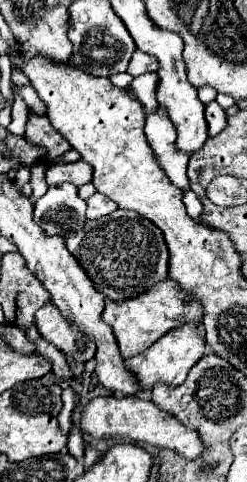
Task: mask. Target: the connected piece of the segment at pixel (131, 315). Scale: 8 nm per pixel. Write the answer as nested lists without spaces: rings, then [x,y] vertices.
[[[166,279],[166,281],[152,285],[148,289],[148,293],[140,293],[138,297],[130,297],[130,299],[120,301],[120,303],[106,301],[106,309],[104,309],[102,317],[114,329],[122,357],[128,359],[132,355],[146,351],[150,345],[154,345],[170,329],[174,329],[186,321],[196,321],[196,323],[202,321],[202,305],[194,295],[186,293],[176,281]]]

